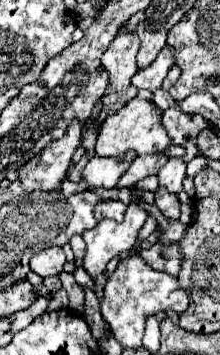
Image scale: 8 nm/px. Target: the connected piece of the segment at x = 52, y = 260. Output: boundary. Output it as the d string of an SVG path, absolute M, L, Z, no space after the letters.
M52 245L52 247L46 247L38 253L34 253L34 257L30 259L30 269L34 273L38 273L40 277L50 277L50 275L58 275L62 271L64 261L66 261L66 257L64 257L62 247Z

